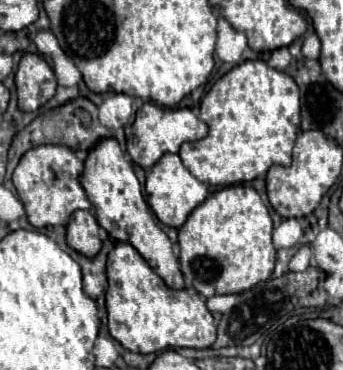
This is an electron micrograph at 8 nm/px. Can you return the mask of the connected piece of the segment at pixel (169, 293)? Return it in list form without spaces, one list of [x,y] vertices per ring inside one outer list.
[[[118,243],[107,256],[106,276],[108,288],[106,290],[106,309],[108,329],[110,335],[120,341],[122,347],[134,353],[154,353],[164,349],[178,349],[178,347],[212,347],[216,341],[216,325],[214,317],[206,307],[206,301],[194,291],[194,289],[182,289],[176,291],[168,287],[154,271],[152,267],[136,253],[136,249],[128,243]]]

